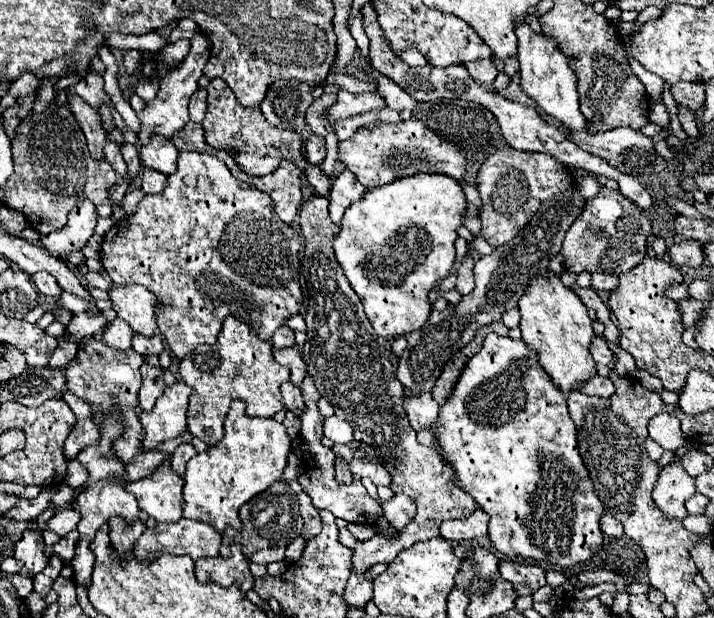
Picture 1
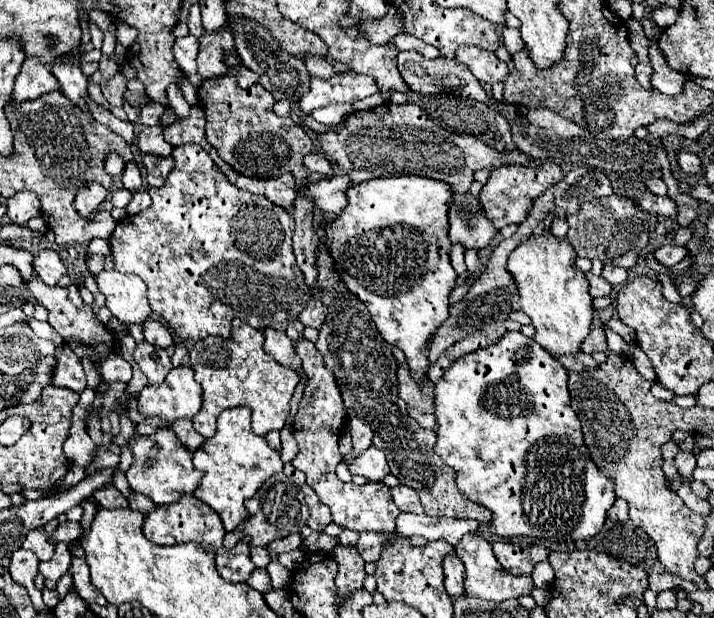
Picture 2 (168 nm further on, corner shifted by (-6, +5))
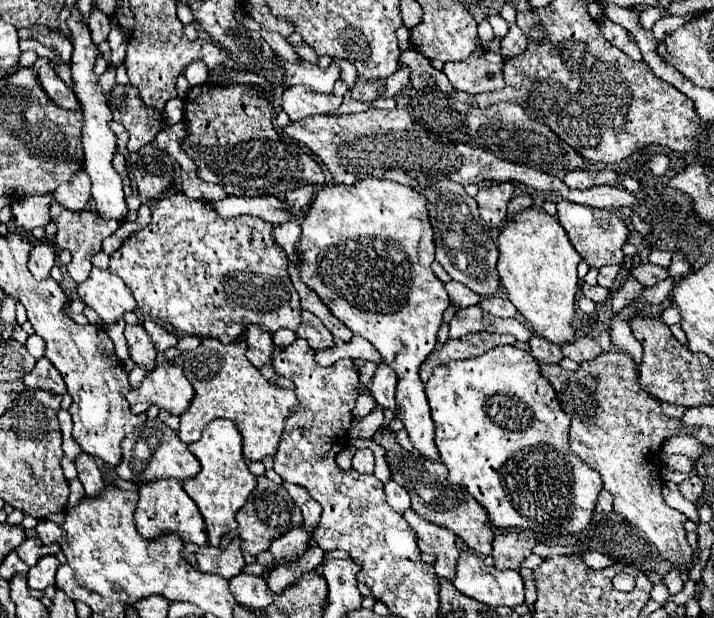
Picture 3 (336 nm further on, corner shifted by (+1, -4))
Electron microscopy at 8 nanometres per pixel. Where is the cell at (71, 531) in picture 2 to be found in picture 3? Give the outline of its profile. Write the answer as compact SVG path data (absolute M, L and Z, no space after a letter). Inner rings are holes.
M42 519L42 521L38 523L36 531L38 531L38 537L42 539L42 543L44 543L44 545L50 545L50 543L60 541L60 539L64 537L64 533L66 533L60 525L50 523L50 521L46 521L46 519Z

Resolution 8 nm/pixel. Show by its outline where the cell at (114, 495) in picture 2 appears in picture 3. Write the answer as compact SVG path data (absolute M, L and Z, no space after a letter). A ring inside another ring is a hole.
M80 455L76 459L76 469L78 469L78 477L86 489L86 497L94 499L104 491L104 481L102 481L102 473L96 467L96 463L88 457L88 455Z

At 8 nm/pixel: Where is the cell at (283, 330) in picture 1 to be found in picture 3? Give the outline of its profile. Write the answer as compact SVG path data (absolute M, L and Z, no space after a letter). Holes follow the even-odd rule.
M278 329L272 337L274 337L276 347L288 347L296 339L296 333L290 331L290 329Z

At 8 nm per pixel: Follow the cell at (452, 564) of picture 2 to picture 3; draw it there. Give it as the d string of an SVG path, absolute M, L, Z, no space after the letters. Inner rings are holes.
M408 509L404 513L404 519L412 525L412 529L418 535L420 549L424 553L430 553L436 557L434 561L434 571L440 581L452 581L456 567L458 567L458 547L456 547L456 535L436 527L422 517L416 515L414 509Z

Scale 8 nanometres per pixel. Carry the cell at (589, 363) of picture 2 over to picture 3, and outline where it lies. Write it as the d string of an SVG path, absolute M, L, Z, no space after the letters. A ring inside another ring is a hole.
M534 335L534 337L530 339L530 347L532 347L530 353L534 355L536 361L544 361L544 363L560 363L560 361L564 359L560 347L548 343L548 341L542 339L542 337L536 337L536 335Z

